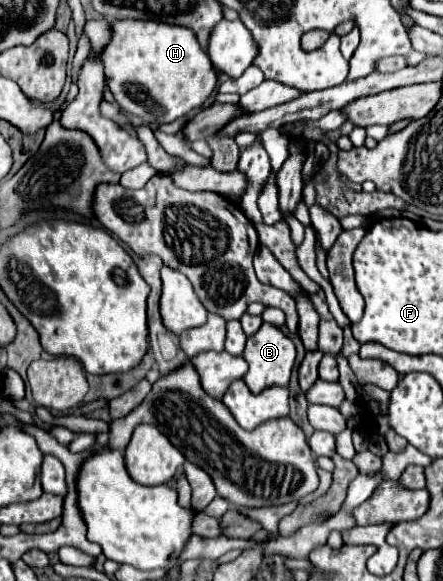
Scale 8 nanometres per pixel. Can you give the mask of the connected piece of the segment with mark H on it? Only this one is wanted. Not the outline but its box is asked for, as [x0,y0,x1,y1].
[101,19,215,123]

